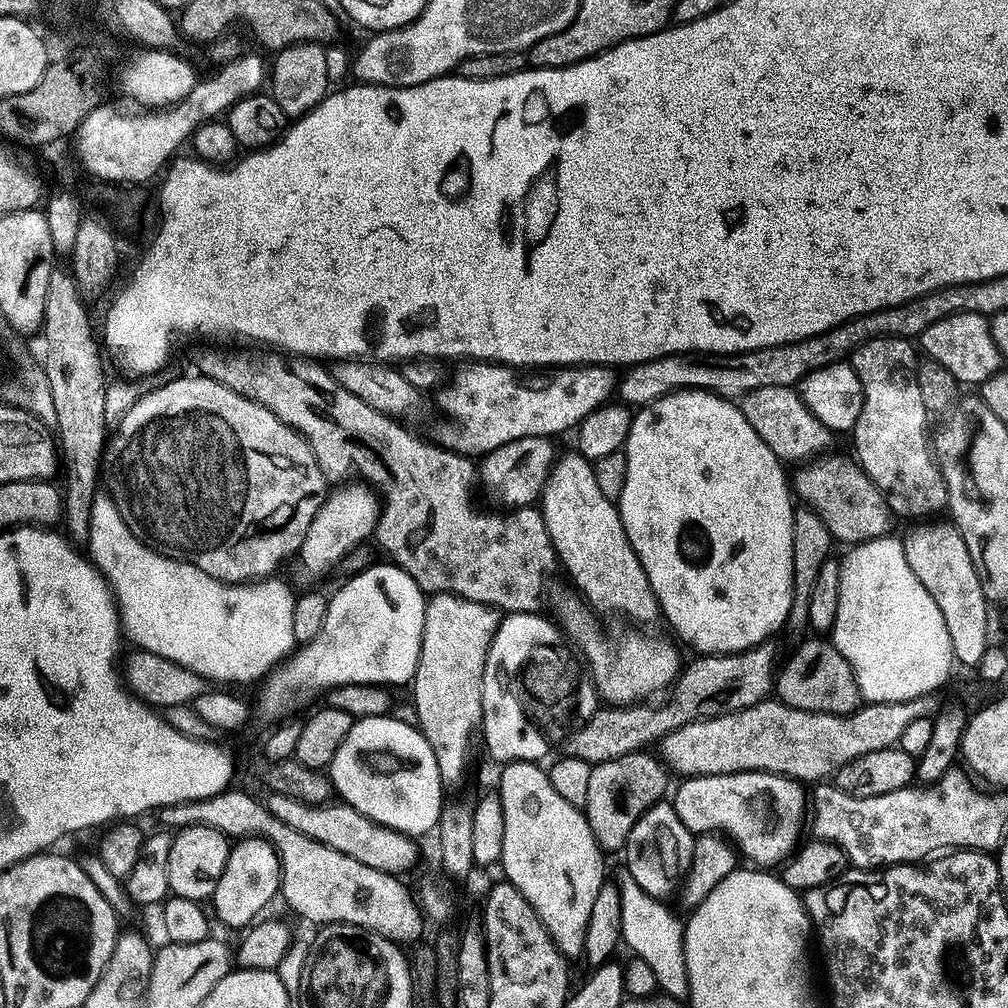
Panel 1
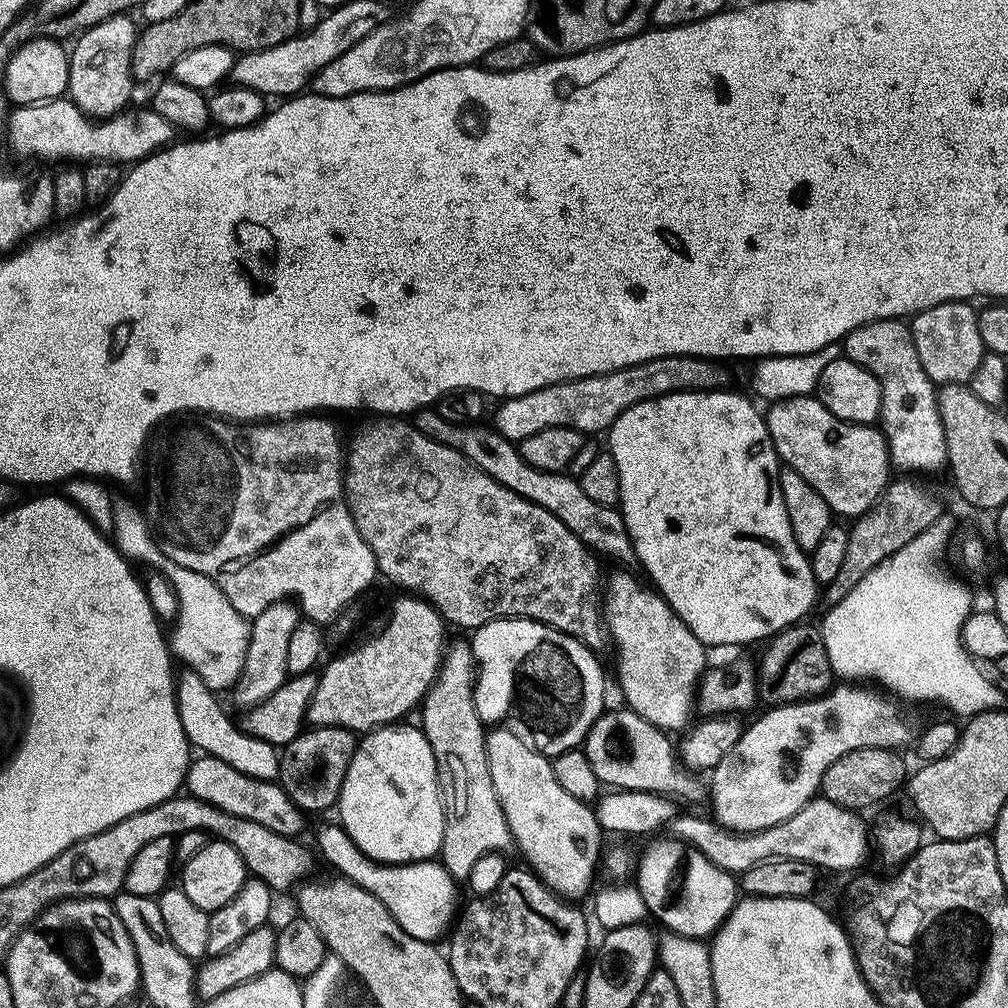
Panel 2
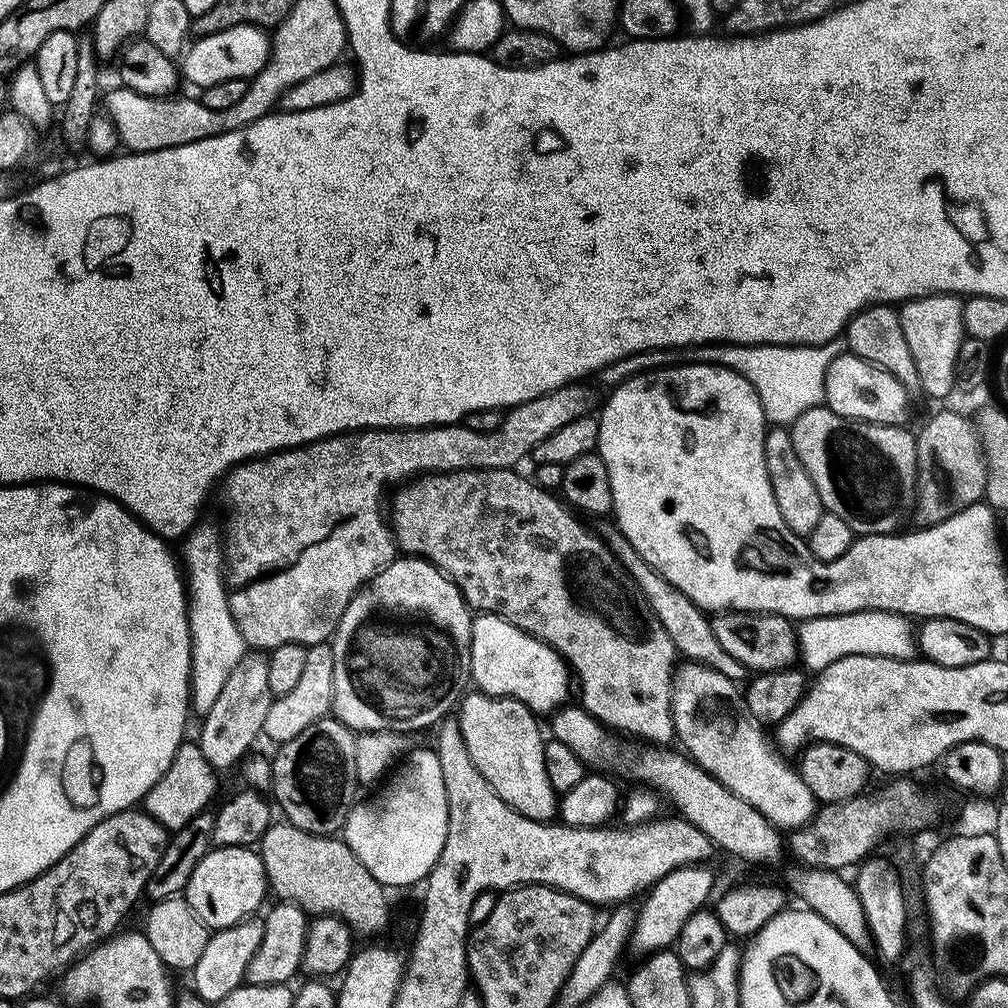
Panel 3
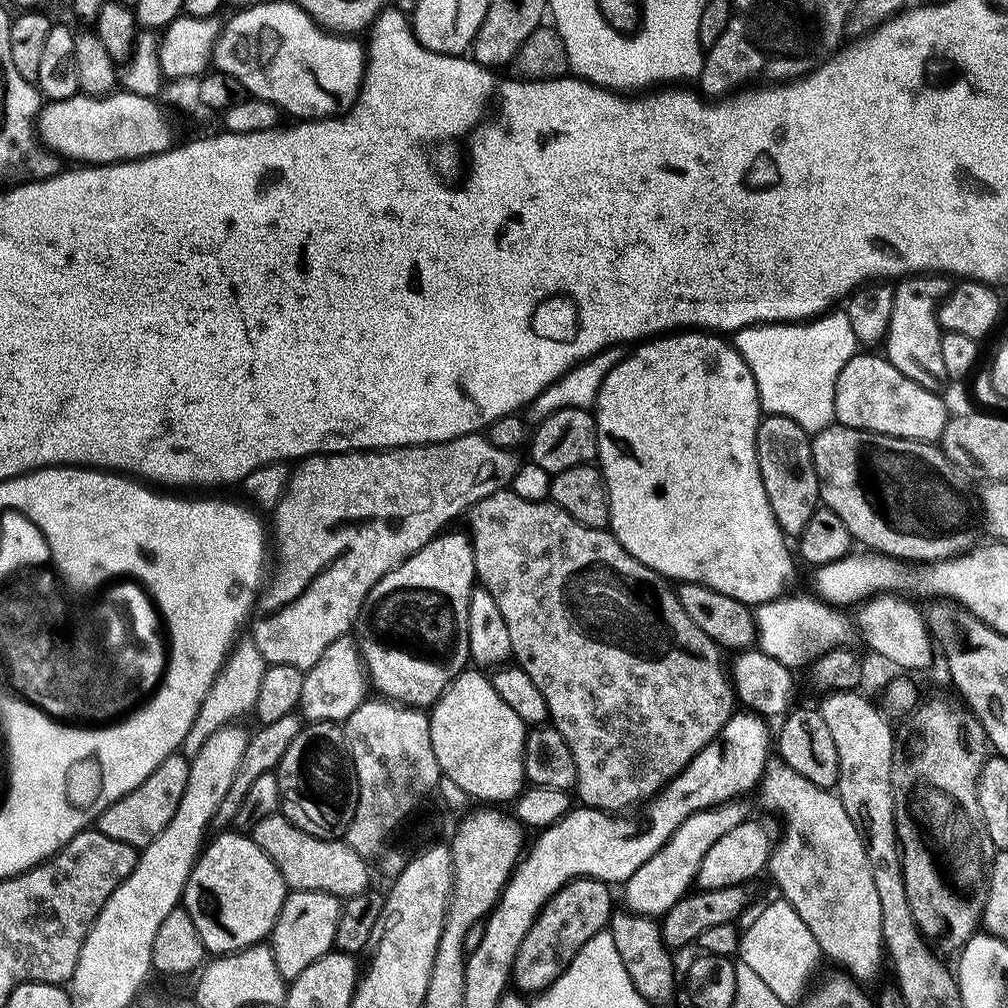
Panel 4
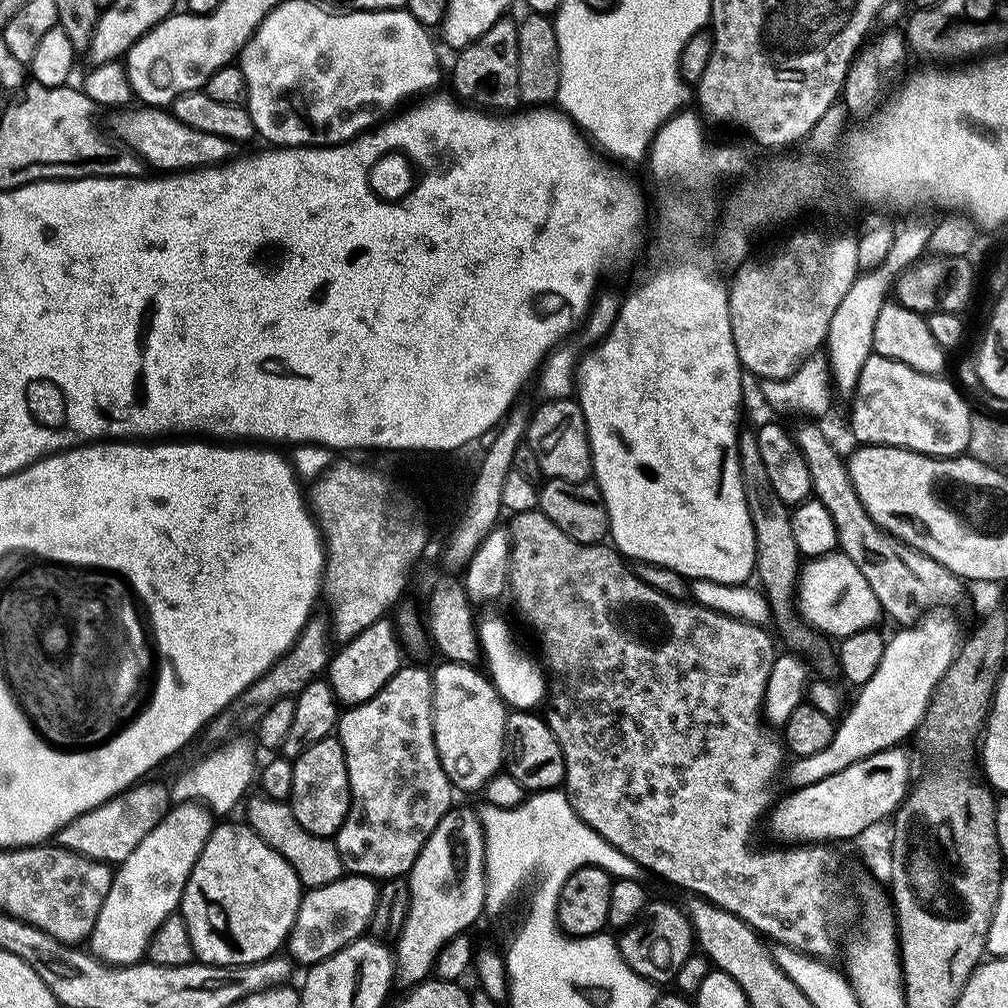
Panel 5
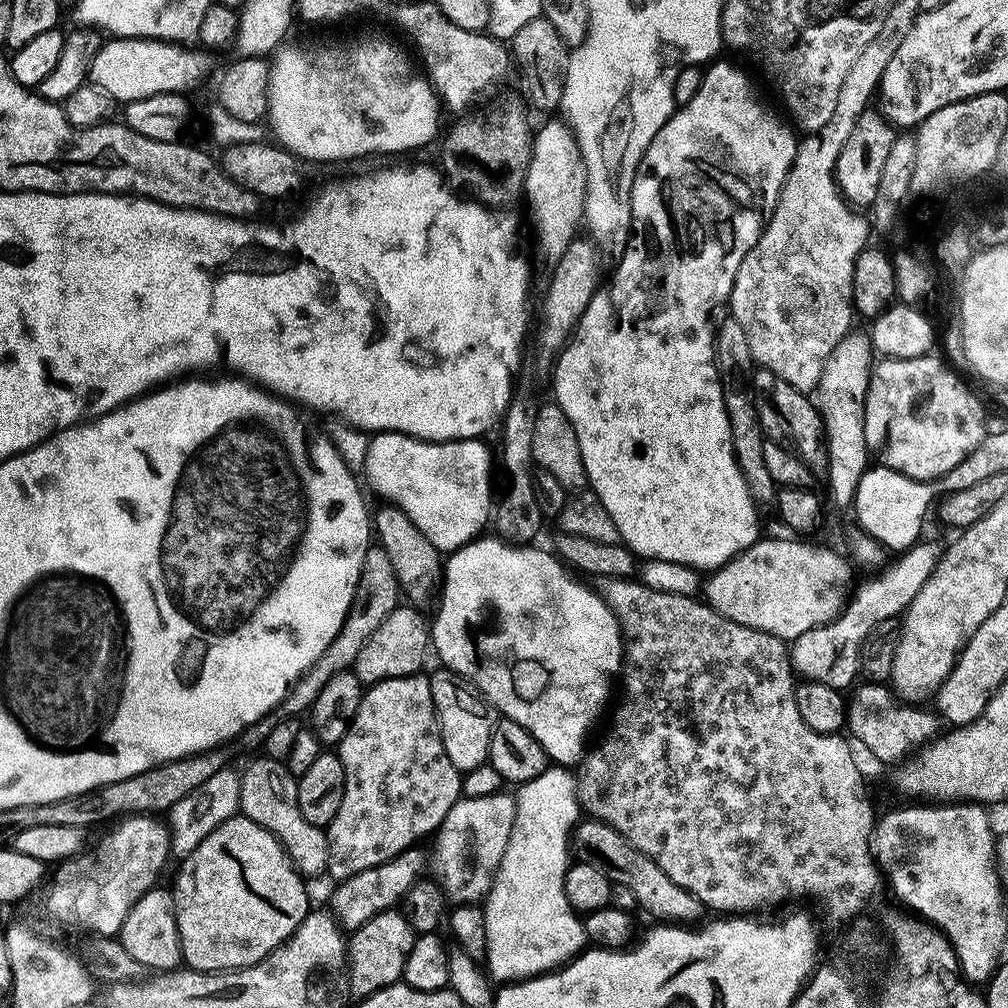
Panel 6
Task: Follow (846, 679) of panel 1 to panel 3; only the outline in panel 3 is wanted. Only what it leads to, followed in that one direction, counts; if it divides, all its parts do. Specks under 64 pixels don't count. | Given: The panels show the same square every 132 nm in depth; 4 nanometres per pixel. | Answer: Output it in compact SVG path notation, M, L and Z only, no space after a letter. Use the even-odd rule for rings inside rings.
M745 612L721 613L712 620L712 629L726 652L742 663L749 673L763 675L789 670L799 661L799 633L795 623L784 616Z

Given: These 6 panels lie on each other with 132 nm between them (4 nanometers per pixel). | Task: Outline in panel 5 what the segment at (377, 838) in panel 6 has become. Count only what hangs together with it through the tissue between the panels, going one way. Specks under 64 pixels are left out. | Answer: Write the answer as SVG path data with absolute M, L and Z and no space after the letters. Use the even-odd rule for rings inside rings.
M404 666L400 669L395 677L385 686L376 697L370 698L369 701L356 707L349 707L347 711L340 717L340 727L338 729L338 739L340 745L346 750L346 766L350 770L350 786L352 787L352 809L348 815L348 821L342 826L342 830L334 838L336 849L340 851L340 857L344 863L345 873L354 876L365 876L377 882L396 882L401 878L407 877L411 873L414 862L418 862L418 858L422 854L422 850L426 846L426 842L430 842L430 834L434 834L434 830L438 830L438 826L442 822L442 818L446 818L446 814L453 811L452 795L454 789L450 778L446 774L446 770L440 761L438 754L438 746L436 745L436 731L434 730L434 694L436 693L436 685L434 676L431 671L427 672L424 668L409 668Z

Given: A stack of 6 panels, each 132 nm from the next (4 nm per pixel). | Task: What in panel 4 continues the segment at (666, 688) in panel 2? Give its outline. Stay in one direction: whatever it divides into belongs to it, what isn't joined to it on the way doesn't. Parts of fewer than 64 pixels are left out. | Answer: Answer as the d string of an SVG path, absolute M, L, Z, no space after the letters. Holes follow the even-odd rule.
M783 762L769 763L762 781L764 804L772 812L784 816L788 823L788 833L784 841L777 843L772 849L770 876L776 879L780 887L779 895L798 912L799 917L810 928L818 940L823 955L834 963L841 964L847 975L857 982L872 980L886 964L886 947L884 944L884 918L882 901L878 898L878 886L874 886L874 874L870 870L868 847L864 844L864 836L850 822L850 814L846 814L846 806L842 806L839 795L814 786L802 774L790 770Z

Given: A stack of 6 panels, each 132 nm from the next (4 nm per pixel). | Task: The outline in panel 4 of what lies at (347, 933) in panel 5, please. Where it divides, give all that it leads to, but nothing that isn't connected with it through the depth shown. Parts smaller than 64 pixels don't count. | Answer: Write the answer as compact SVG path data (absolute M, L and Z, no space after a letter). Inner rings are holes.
M289 891L282 906L282 914L270 937L272 952L276 955L278 970L284 980L297 980L302 970L314 966L318 958L328 955L337 947L339 922L344 916L344 911L339 896L331 896L325 892Z

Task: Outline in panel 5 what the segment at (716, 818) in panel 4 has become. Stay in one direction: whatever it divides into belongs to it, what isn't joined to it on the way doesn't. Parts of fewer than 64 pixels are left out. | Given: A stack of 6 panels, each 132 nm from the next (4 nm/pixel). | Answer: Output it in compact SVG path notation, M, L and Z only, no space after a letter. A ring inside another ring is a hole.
M936 610L931 614L925 615L919 624L905 627L896 637L889 639L885 646L885 657L882 658L882 664L878 668L877 674L870 682L859 689L860 697L856 700L856 705L847 709L846 715L839 721L836 729L836 736L830 742L822 754L805 756L797 759L796 769L793 770L792 776L796 779L795 787L797 789L809 788L834 774L842 774L850 766L862 762L879 752L885 752L891 748L901 747L905 742L917 735L924 717L931 706L935 692L939 684L946 678L947 671L950 670L951 664L955 662L960 653L962 645L962 636L960 638L960 628L954 621L948 617L949 613L944 610Z

